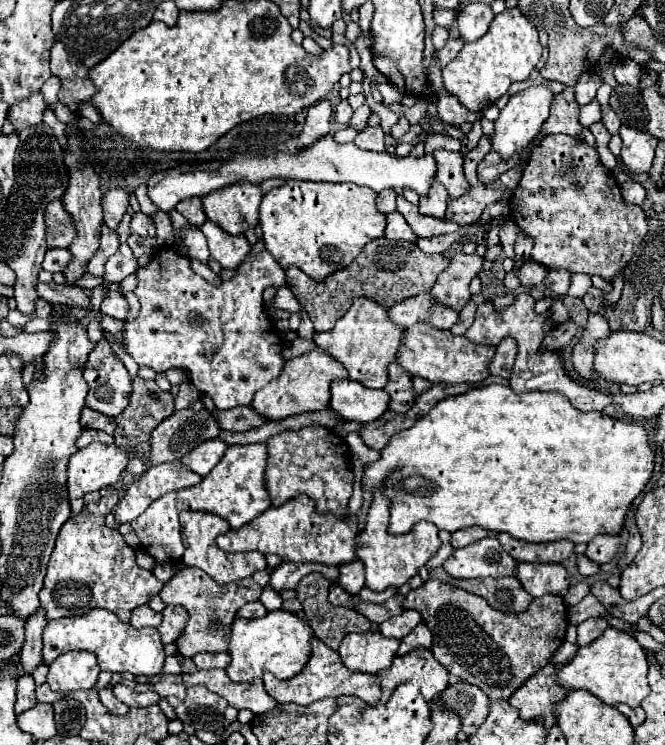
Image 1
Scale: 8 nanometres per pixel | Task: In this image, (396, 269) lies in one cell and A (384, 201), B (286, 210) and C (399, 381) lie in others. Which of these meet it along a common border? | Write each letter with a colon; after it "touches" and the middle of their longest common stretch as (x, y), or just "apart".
A: apart
B: touches (335, 271)
C: apart

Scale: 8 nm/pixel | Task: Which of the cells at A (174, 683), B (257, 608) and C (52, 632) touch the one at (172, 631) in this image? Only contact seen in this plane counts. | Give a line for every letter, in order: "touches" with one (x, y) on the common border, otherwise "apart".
A: apart
B: apart
C: touches (160, 636)

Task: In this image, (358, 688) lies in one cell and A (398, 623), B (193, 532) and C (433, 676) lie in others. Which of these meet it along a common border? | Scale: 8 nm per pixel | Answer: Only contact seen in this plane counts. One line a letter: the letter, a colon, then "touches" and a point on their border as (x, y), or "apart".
A: apart
B: apart
C: touches (380, 687)

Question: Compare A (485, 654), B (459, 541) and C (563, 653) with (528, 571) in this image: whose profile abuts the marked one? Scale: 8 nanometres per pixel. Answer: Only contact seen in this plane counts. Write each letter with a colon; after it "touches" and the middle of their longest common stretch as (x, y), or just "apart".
A: touches (549, 593)
B: apart
C: apart

